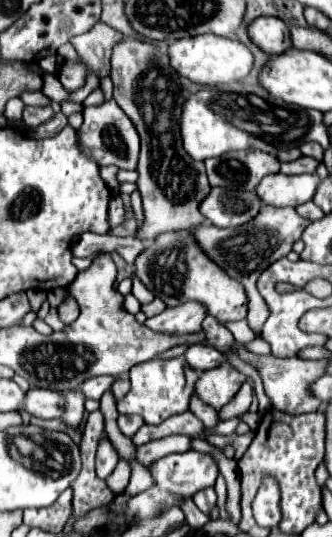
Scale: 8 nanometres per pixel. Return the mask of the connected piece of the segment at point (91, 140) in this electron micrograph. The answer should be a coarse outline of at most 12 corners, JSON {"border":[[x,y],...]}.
{"border":[[114,99],[84,109],[78,145],[100,167],[136,169],[140,139]]}

